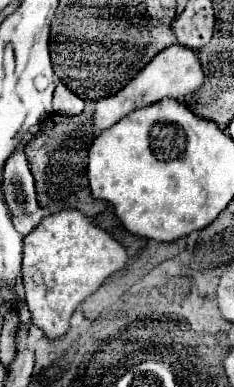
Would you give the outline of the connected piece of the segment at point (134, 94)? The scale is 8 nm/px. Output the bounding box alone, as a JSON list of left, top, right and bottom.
[94,44,204,130]

